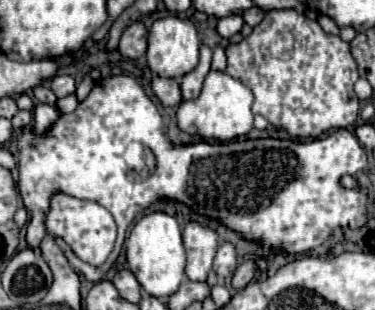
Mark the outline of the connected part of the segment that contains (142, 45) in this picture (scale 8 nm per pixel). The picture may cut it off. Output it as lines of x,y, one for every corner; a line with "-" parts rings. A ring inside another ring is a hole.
134,22
124,30
118,50
128,58
140,58
146,52
146,46
148,46
148,30
142,22

